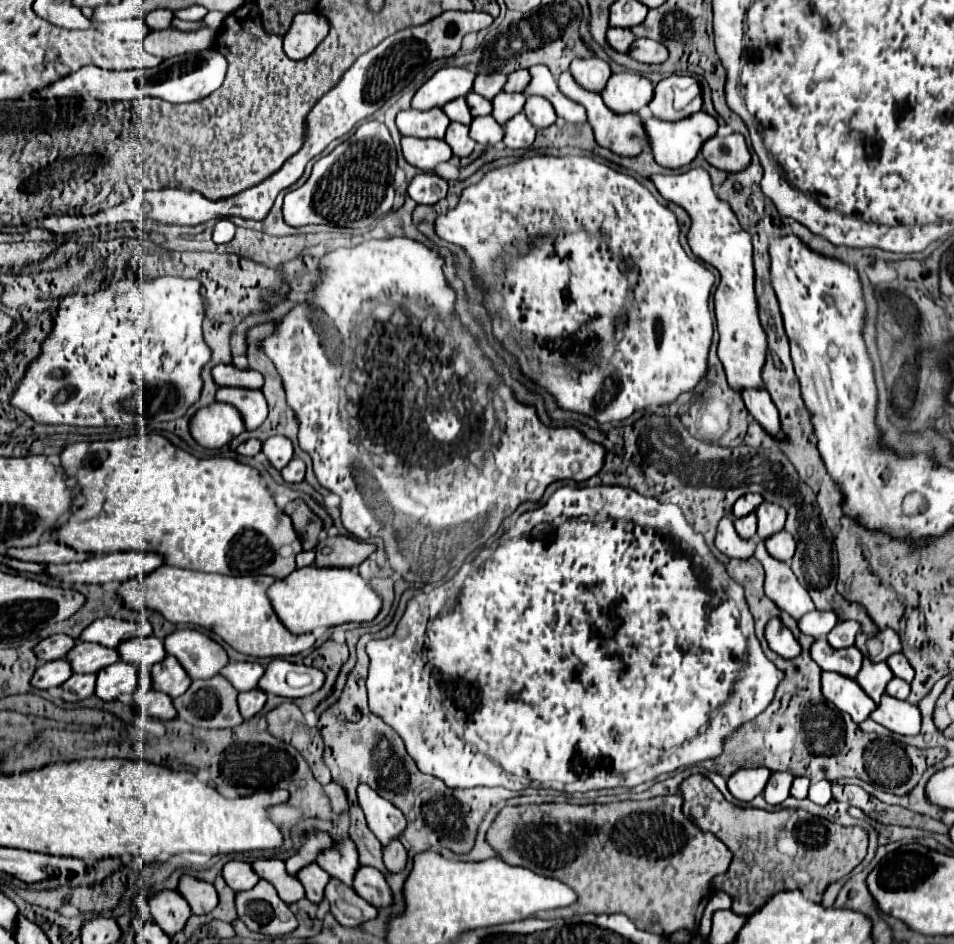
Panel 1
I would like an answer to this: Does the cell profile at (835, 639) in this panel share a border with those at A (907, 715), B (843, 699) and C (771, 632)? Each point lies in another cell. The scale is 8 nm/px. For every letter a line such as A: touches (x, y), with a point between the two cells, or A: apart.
A: apart
B: apart
C: apart

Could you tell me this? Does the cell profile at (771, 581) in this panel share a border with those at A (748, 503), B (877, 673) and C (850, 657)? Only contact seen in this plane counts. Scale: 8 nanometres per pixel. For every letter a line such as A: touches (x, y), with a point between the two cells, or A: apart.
A: apart
B: apart
C: apart

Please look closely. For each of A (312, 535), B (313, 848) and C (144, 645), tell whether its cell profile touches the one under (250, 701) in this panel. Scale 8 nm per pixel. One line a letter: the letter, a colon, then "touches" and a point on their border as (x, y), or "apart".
A: apart
B: apart
C: apart

